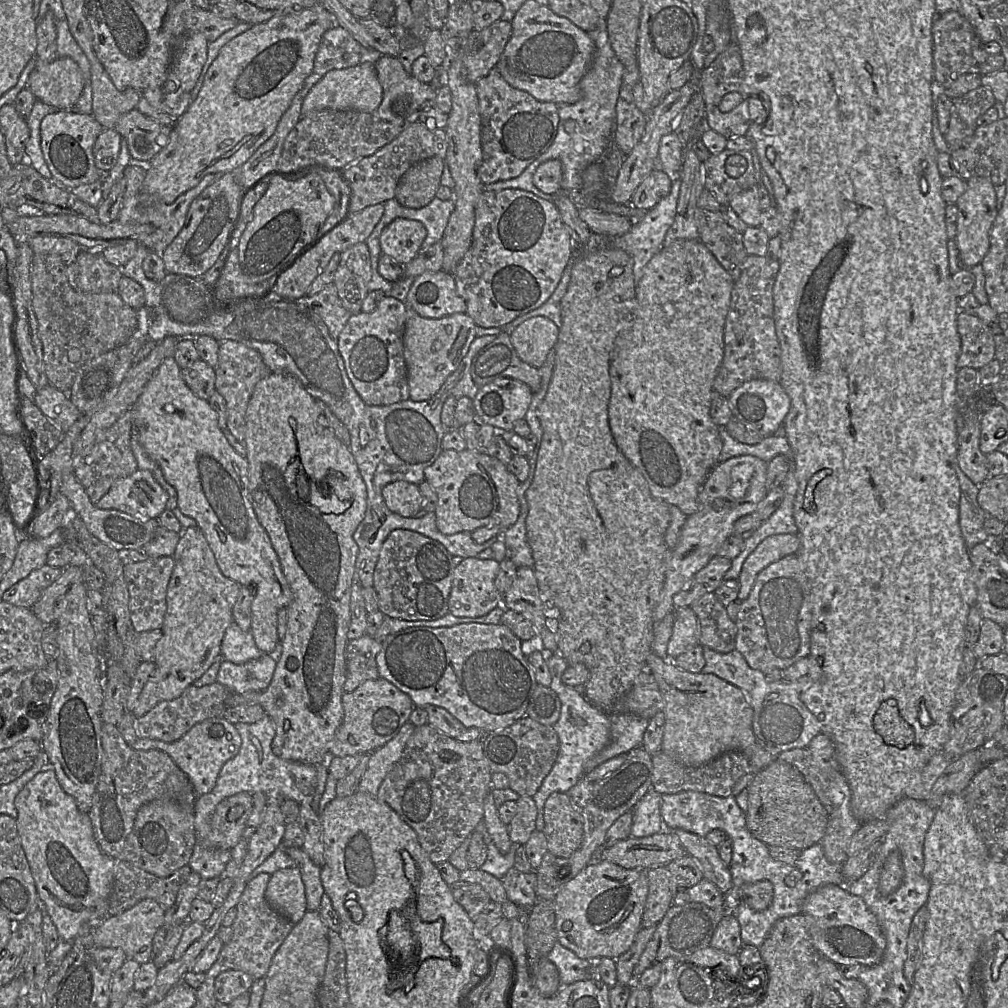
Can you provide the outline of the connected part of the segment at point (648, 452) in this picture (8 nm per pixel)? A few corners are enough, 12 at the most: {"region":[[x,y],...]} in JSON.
{"region":[[700,240],[650,259],[615,340],[608,421],[687,517],[734,280]]}

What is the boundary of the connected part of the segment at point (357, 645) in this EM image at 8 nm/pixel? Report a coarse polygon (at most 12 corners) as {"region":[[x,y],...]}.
{"region":[[364,634],[346,646],[344,692],[380,678],[381,643]]}

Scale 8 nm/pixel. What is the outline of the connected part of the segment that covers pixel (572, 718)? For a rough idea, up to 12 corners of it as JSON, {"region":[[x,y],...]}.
{"region":[[546,653],[548,687],[561,711],[557,758],[532,797],[544,805],[600,764],[641,746],[649,719],[607,714],[579,687],[568,663]]}

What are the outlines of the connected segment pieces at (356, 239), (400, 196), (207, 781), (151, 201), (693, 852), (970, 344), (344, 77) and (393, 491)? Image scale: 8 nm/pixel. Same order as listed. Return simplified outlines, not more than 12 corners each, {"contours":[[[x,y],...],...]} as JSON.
{"contours":[[[384,204],[349,214],[283,269],[272,291],[307,295],[335,253],[366,242]],[[444,160],[414,164],[399,180],[397,201],[428,205],[441,185]],[[224,717],[180,739],[138,738],[131,748],[168,754],[196,795],[209,793],[241,737]],[[148,163],[124,169],[117,220],[152,224],[137,242],[161,256],[182,229],[193,200],[223,173],[166,204],[144,190]],[[685,830],[672,832],[697,861],[703,878],[722,894],[732,875],[717,846]],[[959,311],[958,369],[995,359],[994,335],[979,317]],[[374,63],[327,72],[301,117],[323,109],[372,112],[383,89]],[[388,483],[382,489],[387,508],[414,517],[424,504],[416,484]]]}

